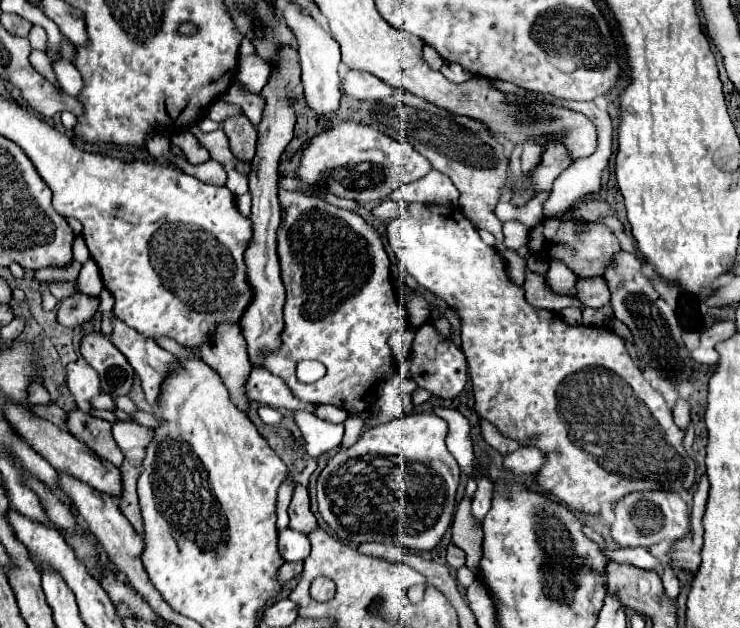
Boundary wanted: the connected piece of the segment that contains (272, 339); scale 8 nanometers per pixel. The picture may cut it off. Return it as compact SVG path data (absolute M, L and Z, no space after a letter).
M280 45L280 61L276 61L276 73L270 75L266 87L262 89L264 97L264 111L262 121L258 123L258 149L252 159L252 173L248 175L250 193L252 193L252 241L246 249L246 281L252 287L252 301L248 309L244 309L244 317L240 319L244 339L248 343L248 353L252 365L260 365L262 355L280 347L280 331L282 331L282 305L284 305L284 285L280 279L280 265L276 255L276 231L280 225L280 199L278 199L278 161L284 147L292 139L292 129L296 123L292 95L294 89L300 85L300 57L294 45Z

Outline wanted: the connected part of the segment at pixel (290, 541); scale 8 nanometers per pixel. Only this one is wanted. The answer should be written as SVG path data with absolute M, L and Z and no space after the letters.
M284 529L278 535L278 553L286 563L304 561L310 553L310 541L306 535L302 535L298 531Z

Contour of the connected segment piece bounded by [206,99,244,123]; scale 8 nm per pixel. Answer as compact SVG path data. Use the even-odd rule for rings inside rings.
M218 99L216 103L210 105L206 117L210 117L216 123L224 123L228 117L234 117L234 113L244 113L244 111L238 105L234 105L234 103L228 103L224 99Z

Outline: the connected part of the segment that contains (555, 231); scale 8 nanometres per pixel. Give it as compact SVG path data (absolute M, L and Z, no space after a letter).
M586 201L572 207L568 213L560 217L546 217L530 231L528 247L546 257L546 259L562 259L574 273L588 277L588 275L604 275L604 267L610 263L612 255L620 251L618 239L598 223L600 215L612 215L612 207L606 201Z

